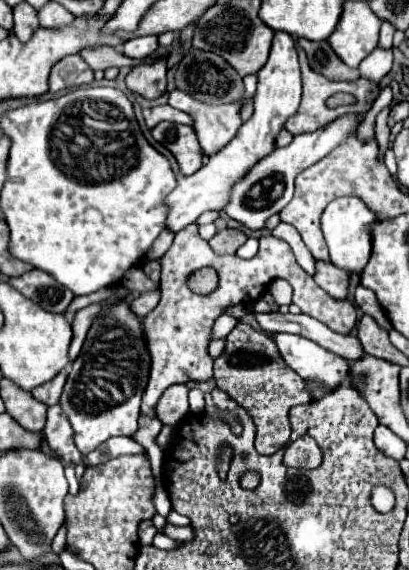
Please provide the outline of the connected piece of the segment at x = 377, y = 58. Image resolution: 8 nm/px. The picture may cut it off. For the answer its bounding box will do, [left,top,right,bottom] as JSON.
[359,48,393,88]

